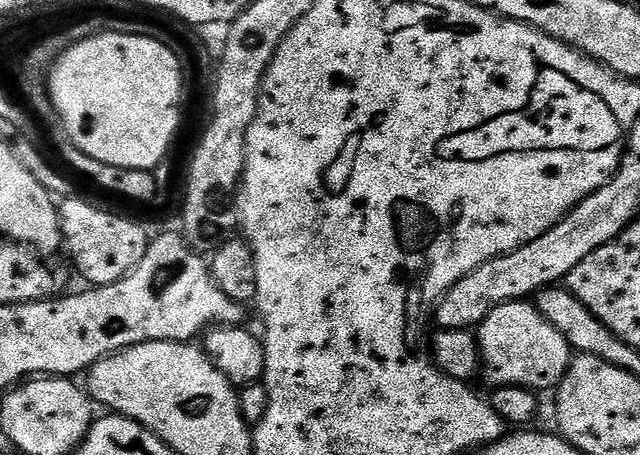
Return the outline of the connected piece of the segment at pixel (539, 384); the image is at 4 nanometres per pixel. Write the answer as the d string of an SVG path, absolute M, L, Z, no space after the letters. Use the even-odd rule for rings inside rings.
M527 300L494 307L478 326L478 344L484 377L492 387L524 385L537 391L555 390L574 356L568 340Z

